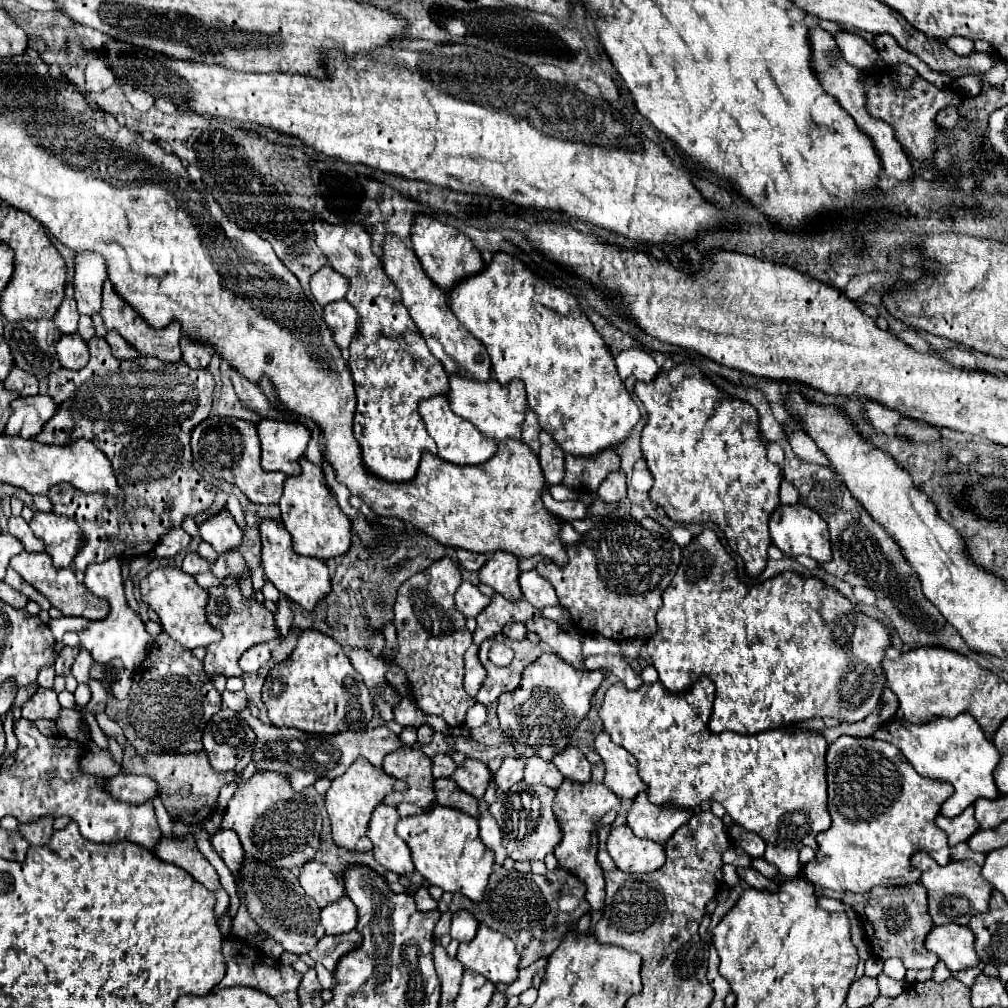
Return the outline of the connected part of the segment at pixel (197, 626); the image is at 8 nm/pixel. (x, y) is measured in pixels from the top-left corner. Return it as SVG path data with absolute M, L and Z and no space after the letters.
M160 567L160 569L154 569L152 573L148 573L140 581L140 599L158 613L162 629L186 649L208 647L210 643L218 643L222 637L222 633L218 633L218 629L214 629L206 621L208 591L204 591L192 575L188 575L180 569Z

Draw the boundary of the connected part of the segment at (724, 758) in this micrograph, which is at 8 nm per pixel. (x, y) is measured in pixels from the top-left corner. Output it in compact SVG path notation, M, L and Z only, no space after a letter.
M700 679L698 683L694 683L694 687L686 693L670 693L662 687L662 683L654 683L654 685L642 685L636 691L628 691L626 685L622 685L622 681L614 683L612 687L608 687L602 709L600 709L600 719L604 723L604 729L610 733L612 741L618 743L620 747L624 747L628 753L632 753L638 761L638 775L640 779L648 785L648 799L654 805L662 805L662 807L680 807L680 809L694 809L698 805L702 805L704 801L718 801L726 813L732 817L734 823L738 823L740 827L758 833L768 845L774 847L786 847L786 849L802 849L804 845L816 849L816 835L820 831L826 831L830 827L830 815L826 809L826 739L822 735L818 735L816 731L804 731L804 729L772 729L772 731L764 731L758 735L736 735L736 733L720 733L714 735L708 731L708 719L710 719L710 709L714 703L714 693L716 687L710 679Z

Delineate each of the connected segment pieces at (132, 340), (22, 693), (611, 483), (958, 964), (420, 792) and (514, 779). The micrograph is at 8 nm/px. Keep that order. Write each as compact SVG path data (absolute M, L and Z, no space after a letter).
M106 281L104 283L104 293L102 293L102 309L100 309L100 315L110 329L116 329L140 355L146 355L146 357L156 357L164 363L178 363L180 361L180 338L181 338L181 327L177 321L172 323L168 329L162 329L162 331L156 331L152 329L150 325L146 325L136 313L134 309L130 309L112 289L112 283Z
M38 684L30 685L30 687L20 688L16 694L16 697L13 701L11 709L21 706L21 704L26 703L37 691Z
M622 471L610 473L610 477L606 477L606 481L602 481L602 485L598 487L598 497L604 503L616 503L624 499L626 497L626 475Z
M936 925L924 941L924 947L940 957L950 971L978 965L974 953L974 935L964 925Z
M402 747L384 757L382 769L408 783L404 793L388 793L384 797L386 805L398 805L402 801L414 803L418 807L428 807L434 801L434 779L432 779L432 761L420 749Z
M506 757L500 765L500 769L494 775L496 785L502 791L508 791L512 785L520 783L524 775L524 759L522 757Z

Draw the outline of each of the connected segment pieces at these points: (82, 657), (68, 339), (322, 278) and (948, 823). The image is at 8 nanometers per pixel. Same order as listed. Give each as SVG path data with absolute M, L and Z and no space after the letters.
M82 649L80 655L76 657L74 665L72 665L72 675L76 677L78 683L88 683L88 679L90 679L90 677L88 677L90 665L92 665L92 661L90 661L90 653L86 653L86 651Z
M78 333L62 335L56 345L56 353L66 369L82 369L88 361L88 345Z
M326 265L318 273L314 273L314 277L310 279L310 289L318 305L326 307L328 303L334 303L346 297L350 289L350 281L346 281L346 277L342 277L340 273L334 273L334 269Z
M968 807L964 813L960 813L958 817L952 817L952 819L938 815L936 825L948 835L950 847L956 843L968 841L972 837L972 833L978 831L978 823L974 819L974 807Z

